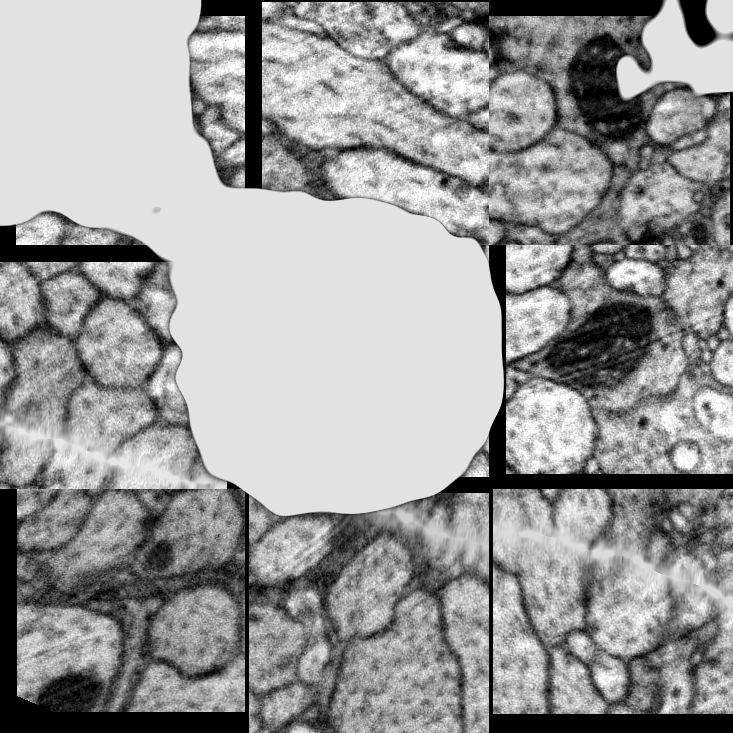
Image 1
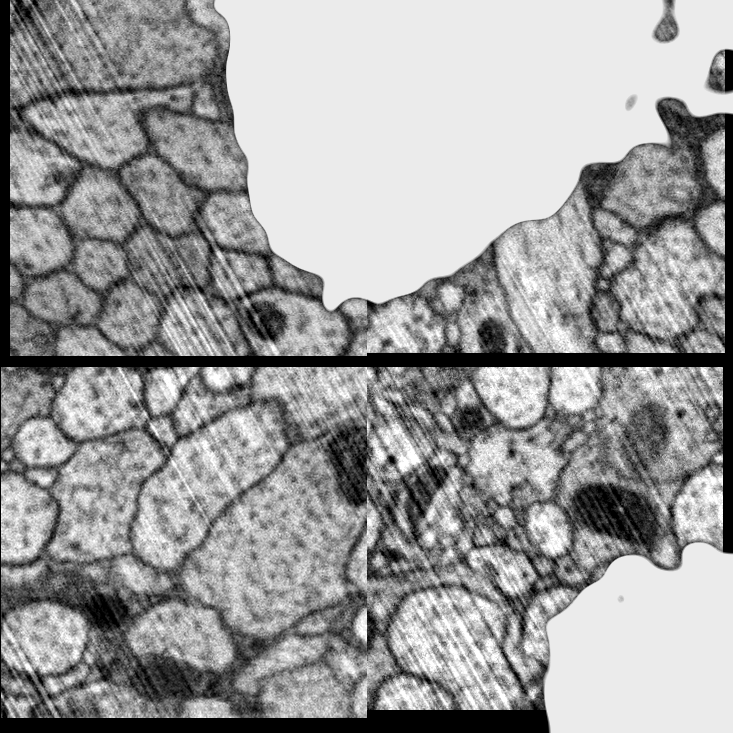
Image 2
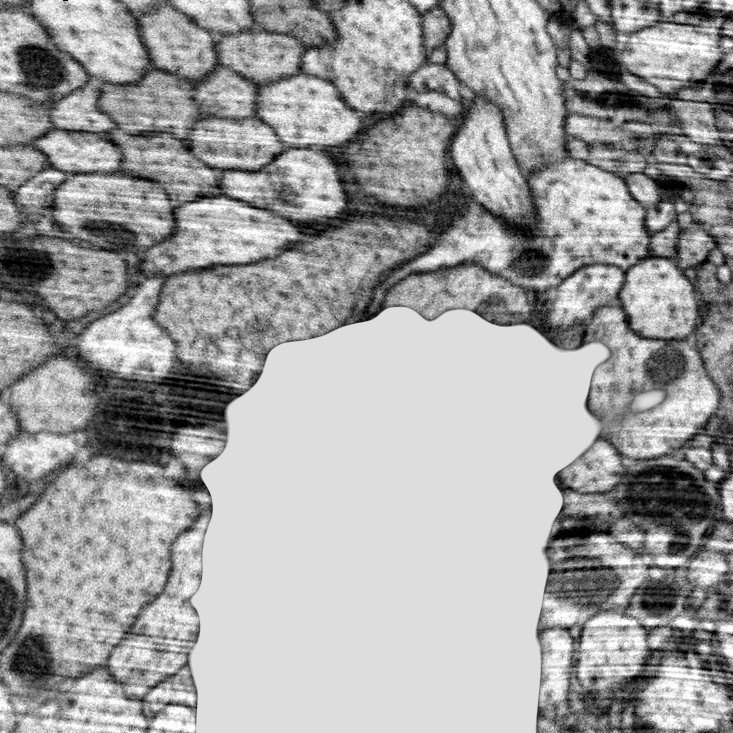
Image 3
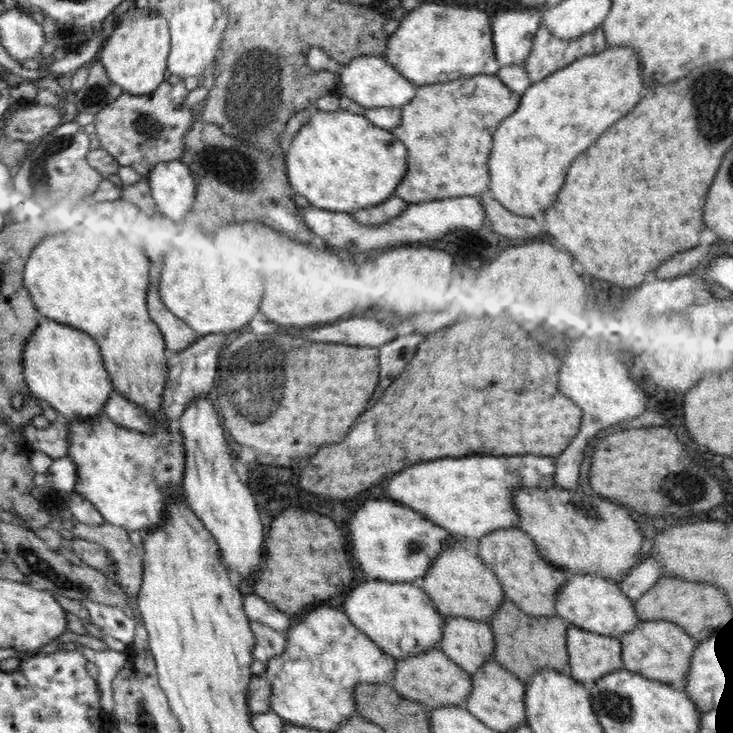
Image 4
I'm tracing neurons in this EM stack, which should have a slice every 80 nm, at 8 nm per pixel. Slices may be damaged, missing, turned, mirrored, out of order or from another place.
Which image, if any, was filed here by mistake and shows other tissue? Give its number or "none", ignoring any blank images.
none

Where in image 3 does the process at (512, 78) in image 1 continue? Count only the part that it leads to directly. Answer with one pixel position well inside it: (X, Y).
(659, 301)

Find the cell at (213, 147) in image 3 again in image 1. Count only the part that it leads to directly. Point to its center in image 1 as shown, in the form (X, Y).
(118, 344)

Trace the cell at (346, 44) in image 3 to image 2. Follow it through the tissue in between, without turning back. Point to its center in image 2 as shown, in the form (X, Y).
(659, 294)

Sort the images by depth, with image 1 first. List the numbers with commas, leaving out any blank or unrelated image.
1, 2, 4, 3

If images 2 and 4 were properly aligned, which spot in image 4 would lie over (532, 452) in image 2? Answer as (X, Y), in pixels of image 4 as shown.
(152, 115)

